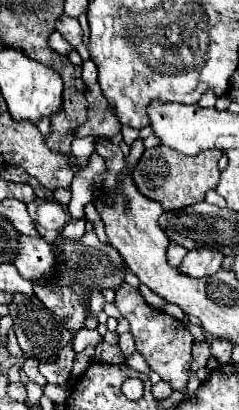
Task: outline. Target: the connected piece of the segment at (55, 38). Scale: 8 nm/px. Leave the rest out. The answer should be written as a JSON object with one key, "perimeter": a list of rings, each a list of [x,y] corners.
{"perimeter":[[[54,30],[52,34],[50,34],[50,38],[48,38],[48,42],[50,42],[50,46],[52,46],[52,50],[56,50],[58,54],[68,54],[68,52],[72,52],[72,46],[62,38],[62,34],[58,34],[58,30]]]}

